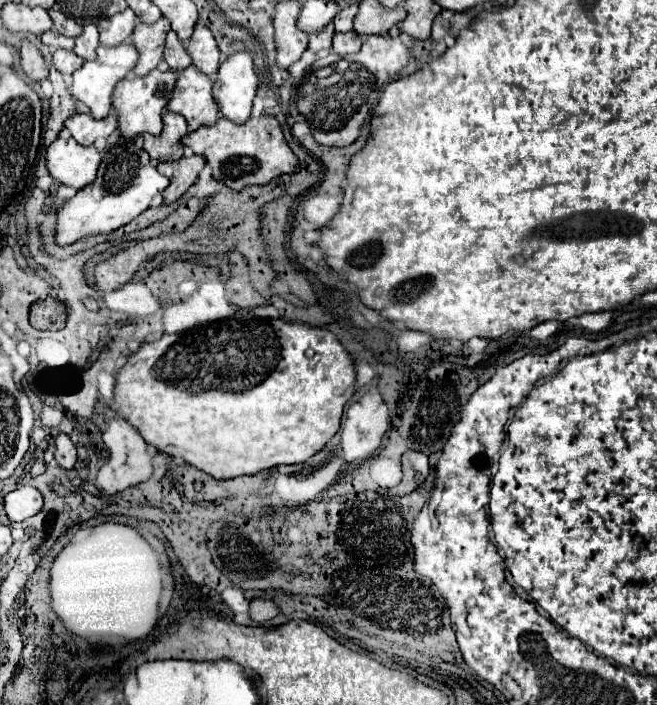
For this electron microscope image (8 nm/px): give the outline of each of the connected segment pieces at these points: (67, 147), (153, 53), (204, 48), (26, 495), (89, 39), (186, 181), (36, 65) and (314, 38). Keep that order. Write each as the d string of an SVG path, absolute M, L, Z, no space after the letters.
M56 138L46 150L46 168L50 176L76 190L92 184L98 166L98 150L94 146L80 146L74 138Z
M160 18L156 24L138 24L130 36L130 42L136 46L138 50L138 64L132 70L134 76L144 76L148 72L152 72L160 60L162 60L162 52L164 52L164 38L168 34L170 26L168 26L168 18Z
M198 24L194 28L194 34L190 36L190 40L186 44L186 52L192 56L192 64L198 70L202 70L202 74L212 76L218 72L220 50L218 50L218 44L216 44L212 32L204 24Z
M20 486L4 496L4 508L10 522L22 522L42 510L42 494L34 486Z
M88 24L84 32L76 38L76 46L72 52L84 60L94 60L96 48L98 48L98 28L94 24Z
M188 156L188 158L180 158L176 162L176 174L170 178L170 184L168 188L164 190L164 204L172 204L176 202L198 178L200 170L206 166L204 158L200 156Z
M22 40L20 54L22 54L22 68L30 80L42 82L44 78L48 78L48 68L44 64L44 58L30 40Z
M328 24L326 28L322 28L322 30L318 30L318 32L312 32L312 34L310 34L308 50L314 52L314 54L328 52L328 50L332 48L332 36L334 36L334 24Z

